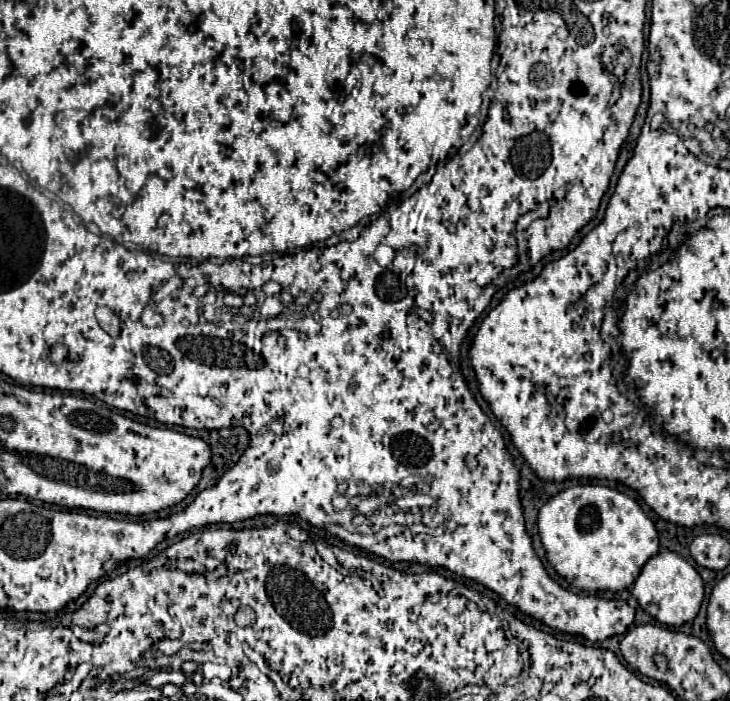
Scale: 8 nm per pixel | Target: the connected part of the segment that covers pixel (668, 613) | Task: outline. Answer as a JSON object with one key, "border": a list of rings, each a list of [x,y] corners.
{"border":[[[663,551],[663,553],[653,555],[645,563],[631,593],[639,601],[639,605],[649,615],[653,615],[659,623],[683,625],[697,617],[703,595],[705,595],[705,585],[703,585],[701,575],[695,571],[695,567],[687,559],[683,559],[681,555],[677,555],[673,551]]]}

